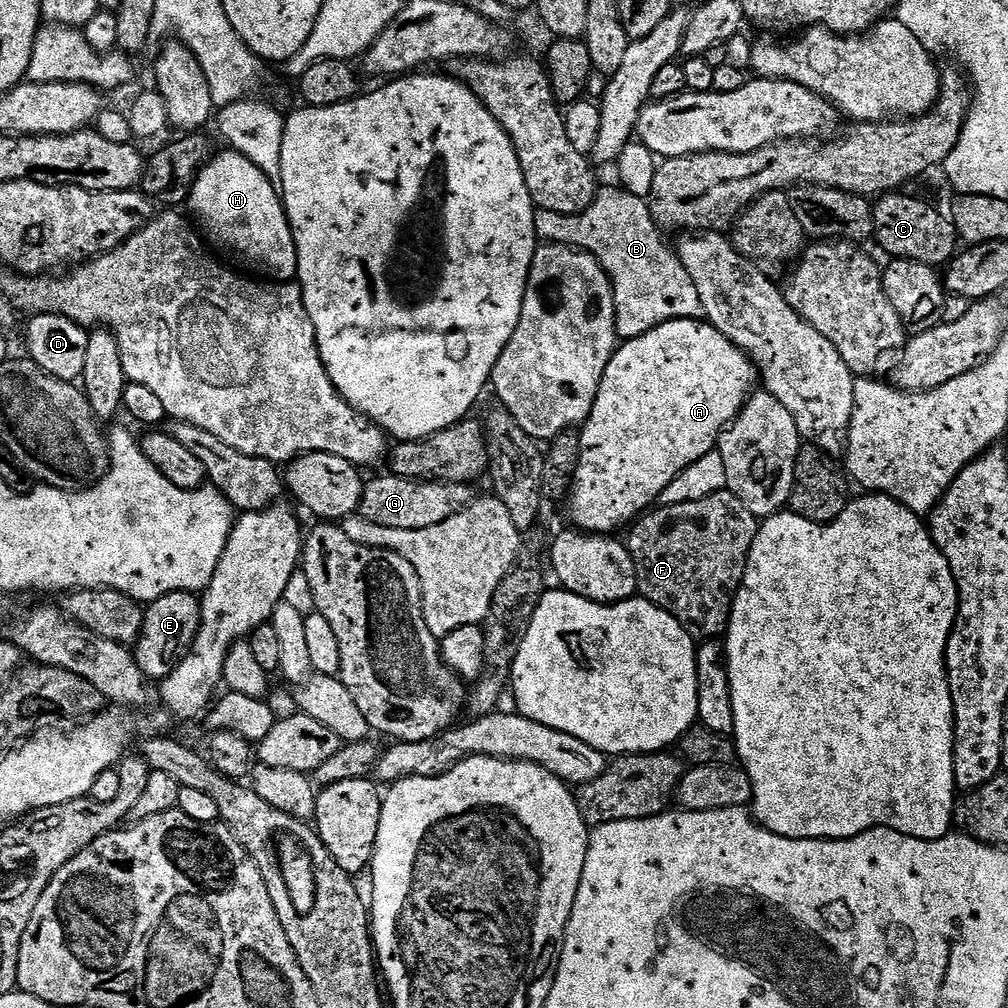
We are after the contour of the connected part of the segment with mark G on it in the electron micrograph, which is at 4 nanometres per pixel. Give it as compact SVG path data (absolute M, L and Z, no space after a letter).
M385 474L377 480L369 479L365 483L358 512L364 519L378 526L390 526L396 530L422 530L438 526L438 522L446 522L446 518L461 512L467 504L472 503L472 490L472 484L443 484L440 480L411 480Z

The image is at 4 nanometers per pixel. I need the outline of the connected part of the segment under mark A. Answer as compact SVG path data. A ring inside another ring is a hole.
M703 319L698 320L671 320L654 330L650 330L647 336L639 336L633 340L623 341L617 347L616 353L610 358L606 366L606 374L602 374L602 382L598 390L598 398L594 398L594 406L590 410L588 419L584 421L579 429L580 438L580 457L578 458L578 470L572 480L572 491L570 493L570 505L572 504L572 520L577 529L589 534L612 534L624 523L635 521L641 514L649 511L659 501L662 490L678 478L680 472L685 472L691 464L698 462L706 454L710 454L720 443L720 436L735 420L736 415L744 409L745 402L748 401L750 393L758 380L758 369L752 363L752 359L726 334L722 334L712 324Z

